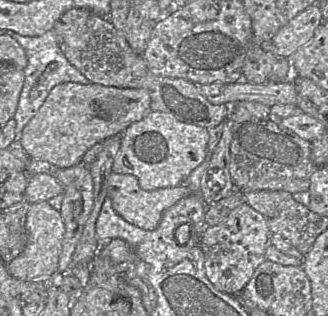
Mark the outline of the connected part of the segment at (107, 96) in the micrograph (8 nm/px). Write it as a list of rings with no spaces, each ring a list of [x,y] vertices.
[[[62,83],[54,86],[44,103],[27,123],[18,142],[32,160],[46,161],[58,168],[80,163],[84,154],[95,144],[121,134],[134,122],[142,119],[150,110],[151,98],[145,89],[117,88],[99,84]]]

